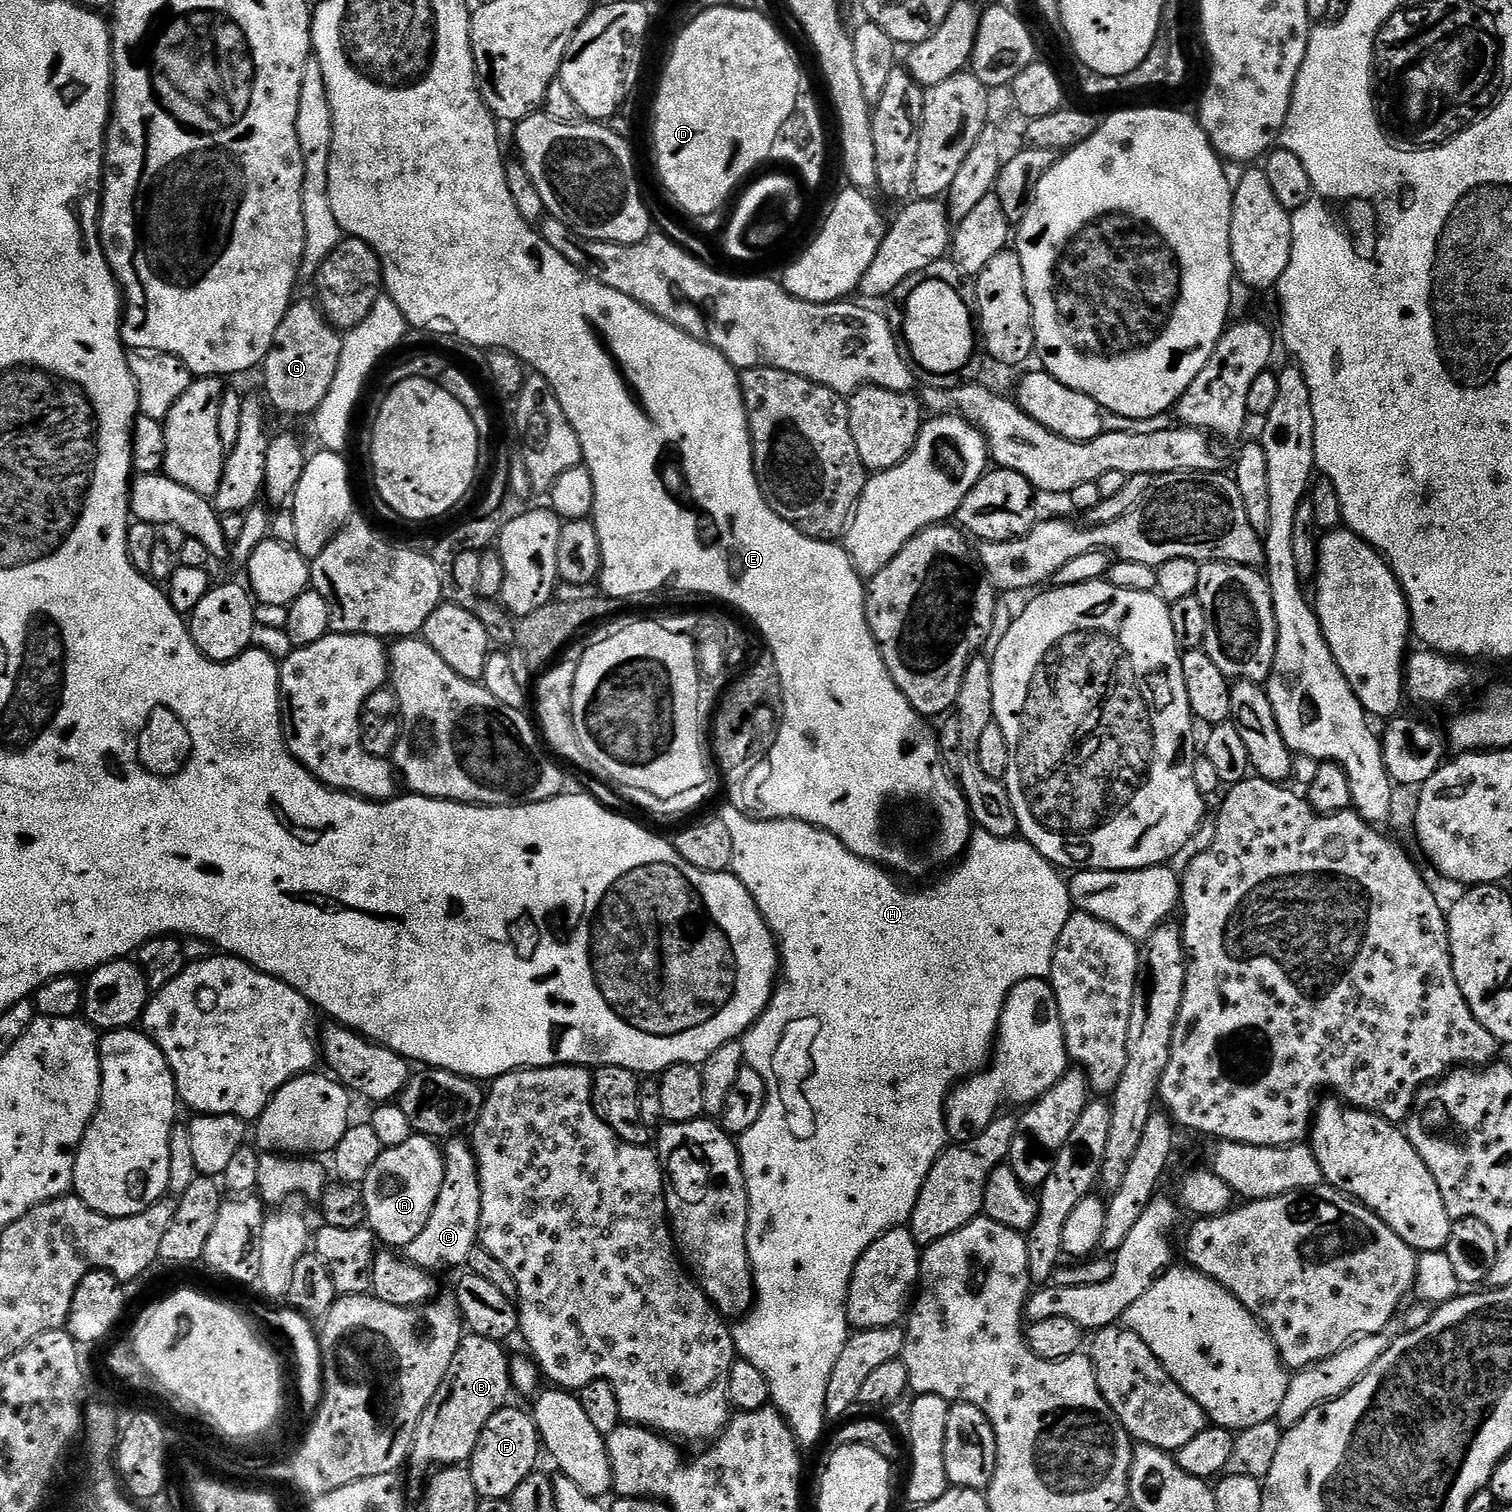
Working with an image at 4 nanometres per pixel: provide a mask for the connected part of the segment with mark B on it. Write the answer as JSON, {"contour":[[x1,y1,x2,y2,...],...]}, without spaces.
{"contour":[[471,1334,465,1335,460,1342,460,1349,454,1354,454,1358,450,1362,450,1370,446,1370,446,1378,442,1382,442,1386,438,1390,438,1394,434,1394,432,1405,422,1414,422,1418,416,1423,416,1433,412,1439,412,1450,410,1453,410,1468,416,1472,431,1473,433,1470,441,1466,460,1466,465,1462,471,1461,474,1454,474,1446,478,1446,478,1438,482,1434,482,1430,486,1426,486,1422,490,1422,490,1418,494,1418,494,1414,498,1414,498,1410,502,1410,509,1403,508,1395,513,1395,512,1387,512,1361,510,1352,507,1352,505,1345,499,1340,491,1340,490,1338,482,1338]]}

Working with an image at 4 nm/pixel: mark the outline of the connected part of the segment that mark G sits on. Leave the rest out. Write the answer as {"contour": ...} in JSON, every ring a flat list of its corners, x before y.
{"contour":[[297,299,288,309,286,318,282,318,282,326,278,326,278,334,274,334,274,342,262,365,264,388,268,391,267,403,271,407,273,404,278,411,285,412,288,416,311,417,318,410,327,391,330,390,331,383,337,373,343,342,343,335,327,320,318,303,312,300,310,302]]}

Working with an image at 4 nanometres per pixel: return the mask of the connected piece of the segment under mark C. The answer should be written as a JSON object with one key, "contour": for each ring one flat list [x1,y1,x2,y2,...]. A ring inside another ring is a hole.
{"contour":[[452,1138,443,1145,444,1177,442,1190,438,1190,438,1202,422,1234,418,1234,406,1249,407,1259,419,1268,437,1270,443,1264,467,1265,468,1255,478,1246,482,1214,480,1171,473,1145,465,1140]]}

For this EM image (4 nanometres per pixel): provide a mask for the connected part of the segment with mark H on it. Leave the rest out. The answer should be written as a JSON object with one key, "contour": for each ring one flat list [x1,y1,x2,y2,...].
{"contour":[[732,804,726,805,722,810,719,809,718,815,722,822,726,822,726,826,730,830,730,838,734,841,734,858,732,859,730,871,733,876,740,879,742,886,746,886,746,890,750,890,762,918,770,926,770,930,773,936,776,937,780,949,780,962,782,965,778,983,772,993,772,1001,769,1002,767,1010,756,1019,755,1024,742,1037,747,1067,758,1070,758,1074,762,1074,762,1078,768,1087,768,1097,766,1098,766,1106,762,1110,762,1118,758,1118,758,1122,754,1122,754,1126,750,1126,750,1130,746,1130,746,1134,742,1134,738,1138,740,1165,744,1171,744,1181,748,1187,748,1257,752,1263,752,1285,756,1287,756,1298,752,1311,747,1316,735,1321,732,1328,732,1341,739,1359,750,1362,750,1366,756,1367,757,1370,762,1370,762,1378,766,1378,766,1382,770,1386,771,1403,788,1419,788,1424,792,1428,796,1440,802,1446,808,1446,808,1444,818,1443,820,1435,824,1432,824,1424,826,1425,826,1384,830,1382,830,1370,834,1370,834,1362,838,1362,838,1354,842,1354,842,1346,846,1346,850,1335,848,1287,852,1281,854,1266,858,1262,858,1258,862,1258,864,1251,879,1236,886,1234,892,1228,907,1225,911,1221,912,1211,918,1202,918,1194,922,1194,922,1186,926,1182,934,1162,940,1157,941,1152,944,1151,950,1140,948,1127,944,1121,944,1102,948,1098,948,1093,952,1091,957,1082,976,1075,989,1063,994,1052,994,1041,997,1039,1000,1030,1000,1016,1004,1013,1004,1003,1008,1001,1010,990,1014,990,1014,986,1018,986,1018,982,1043,980,1051,977,1056,940,1062,934,1062,926,1066,926,1066,922,1072,917,1074,909,1070,898,1070,890,1068,889,1068,880,1065,877,1060,877,1063,876,1061,869,1052,865,1033,844,1028,843,1023,838,1007,840,1006,838,994,838,994,834,986,834,979,830,973,831,967,852,964,853,959,863,947,873,949,876,941,884,936,884,933,888,920,888,917,892,907,892,899,884,901,881,887,868,882,868,879,864,872,864,869,860,864,860,858,854,851,852,834,834,830,834,821,828,815,828,812,824,807,824,801,820,765,820,763,818,751,820,750,817,743,816]]}

